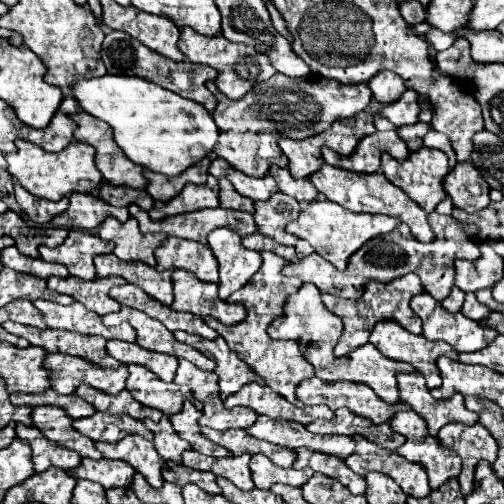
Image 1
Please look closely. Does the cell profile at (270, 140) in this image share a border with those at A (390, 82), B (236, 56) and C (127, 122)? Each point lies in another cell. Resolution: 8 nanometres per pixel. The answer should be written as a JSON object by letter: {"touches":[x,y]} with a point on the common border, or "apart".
{"A":{"touches":[370,90]},"B":{"touches":[248,92]},"C":{"touches":[218,134]}}

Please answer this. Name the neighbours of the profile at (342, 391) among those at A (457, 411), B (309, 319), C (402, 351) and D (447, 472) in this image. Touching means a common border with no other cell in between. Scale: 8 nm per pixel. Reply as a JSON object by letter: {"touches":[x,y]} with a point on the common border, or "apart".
{"A":{"touches":[405,402]},"B":{"touches":[358,383]},"C":"apart","D":{"touches":[398,411]}}

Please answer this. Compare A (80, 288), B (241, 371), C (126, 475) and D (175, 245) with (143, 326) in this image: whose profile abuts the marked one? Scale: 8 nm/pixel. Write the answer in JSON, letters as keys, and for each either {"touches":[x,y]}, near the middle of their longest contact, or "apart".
{"A":{"touches":[113,312]},"B":{"touches":[196,349]},"C":"apart","D":"apart"}

